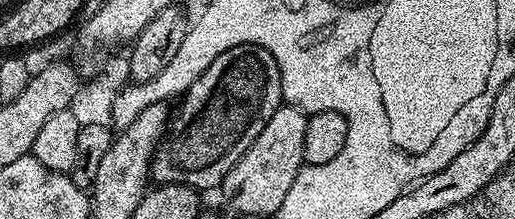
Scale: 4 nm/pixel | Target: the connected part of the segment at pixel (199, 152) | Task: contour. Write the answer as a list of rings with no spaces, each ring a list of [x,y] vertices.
[[[240,44],[236,48],[228,48],[228,52],[220,52],[208,68],[181,95],[178,111],[173,111],[166,132],[159,142],[154,158],[150,162],[150,177],[155,183],[190,186],[197,192],[204,192],[221,187],[224,176],[248,152],[252,140],[260,136],[264,124],[272,120],[272,112],[283,105],[282,77],[276,60],[272,60],[272,52],[268,48],[260,48],[256,44]]]

